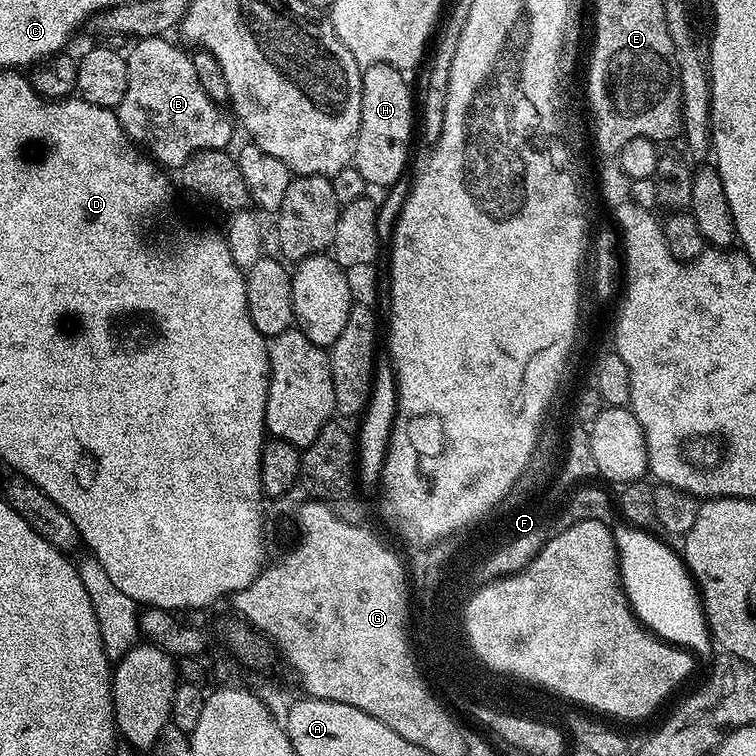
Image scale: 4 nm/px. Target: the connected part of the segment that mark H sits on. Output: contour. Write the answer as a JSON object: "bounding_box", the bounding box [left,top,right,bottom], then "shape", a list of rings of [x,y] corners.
{"bounding_box":[352,64,414,189],"shape":[[[370,64],[362,72],[362,122],[356,135],[352,164],[373,189],[388,188],[400,180],[412,144],[414,88],[403,71],[389,64]]]}

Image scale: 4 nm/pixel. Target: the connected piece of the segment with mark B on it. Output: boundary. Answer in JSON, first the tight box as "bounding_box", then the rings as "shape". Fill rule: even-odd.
{"bounding_box":[114,36,234,170],"shape":[[[146,36],[137,39],[132,49],[127,49],[126,95],[122,97],[122,102],[114,111],[122,130],[132,139],[133,144],[143,149],[157,165],[165,169],[178,170],[184,165],[186,158],[190,158],[195,152],[211,148],[227,149],[228,143],[232,140],[234,120],[221,105],[212,101],[210,94],[206,94],[206,90],[202,88],[202,82],[198,82],[198,74],[194,71],[191,55],[187,51],[184,53],[185,49],[179,43],[171,44],[170,41],[171,39],[163,36]]]}

